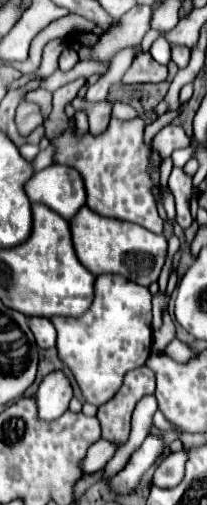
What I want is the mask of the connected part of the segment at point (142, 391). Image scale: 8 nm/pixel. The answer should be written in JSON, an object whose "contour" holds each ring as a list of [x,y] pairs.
{"contour":[[[149,367],[133,369],[125,375],[123,387],[113,399],[99,407],[97,419],[101,423],[101,437],[109,439],[117,447],[125,445],[131,431],[131,413],[143,395],[153,395],[155,375]]]}

